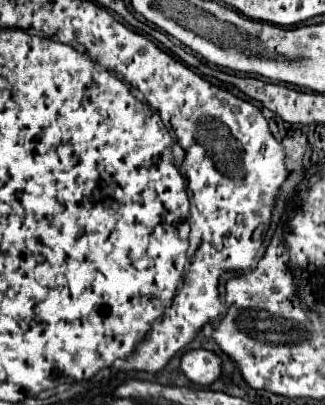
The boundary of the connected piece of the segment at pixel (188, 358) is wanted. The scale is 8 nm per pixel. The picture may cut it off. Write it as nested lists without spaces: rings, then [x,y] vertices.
[[[190,350],[182,356],[182,372],[200,386],[210,386],[220,378],[222,360],[208,350]]]

